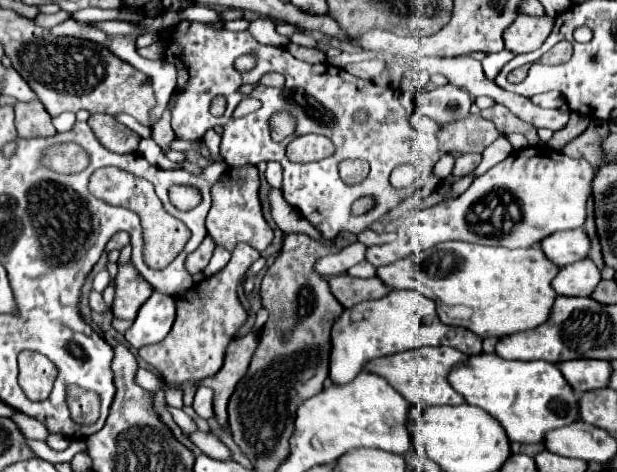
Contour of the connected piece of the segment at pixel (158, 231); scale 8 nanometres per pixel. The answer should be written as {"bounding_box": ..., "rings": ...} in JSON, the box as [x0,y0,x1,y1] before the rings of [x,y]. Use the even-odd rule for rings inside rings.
{"bounding_box":[90,167,190,269],"rings":[[[104,167],[104,169],[98,169],[90,177],[90,191],[98,199],[104,199],[106,203],[112,203],[112,205],[122,205],[128,209],[140,207],[138,215],[140,215],[142,227],[144,227],[144,261],[150,267],[154,267],[154,269],[166,267],[186,245],[186,241],[190,237],[188,227],[165,211],[162,202],[155,193],[154,186],[146,179],[134,177],[134,175],[120,171],[116,167]]]}

